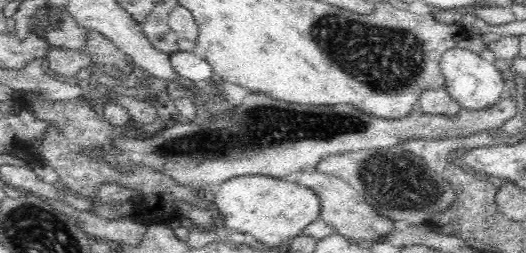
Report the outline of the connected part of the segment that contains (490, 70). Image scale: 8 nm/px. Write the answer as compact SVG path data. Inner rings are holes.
M453 47L442 54L441 71L445 75L446 91L460 102L461 108L479 110L495 104L509 88L503 72L497 69L494 63L487 62L480 54L471 52L467 48Z

